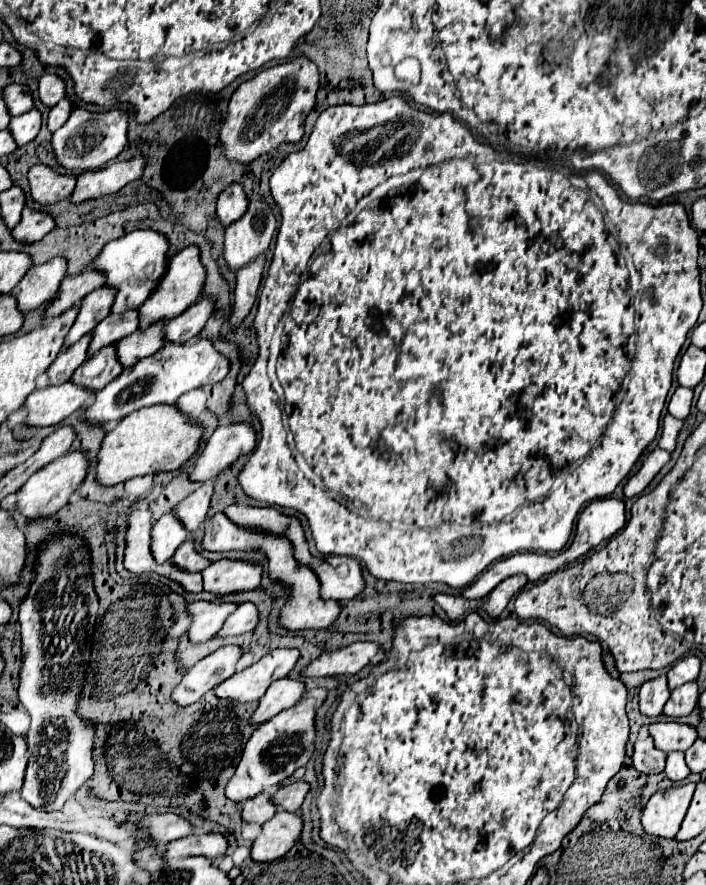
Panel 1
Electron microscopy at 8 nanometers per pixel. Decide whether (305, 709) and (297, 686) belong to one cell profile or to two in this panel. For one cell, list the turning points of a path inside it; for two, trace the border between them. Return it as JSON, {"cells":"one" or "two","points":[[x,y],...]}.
{"cells":"two","points":[[258,726],[277,716],[282,710],[293,708],[298,703],[298,700],[302,699],[305,692]]}

